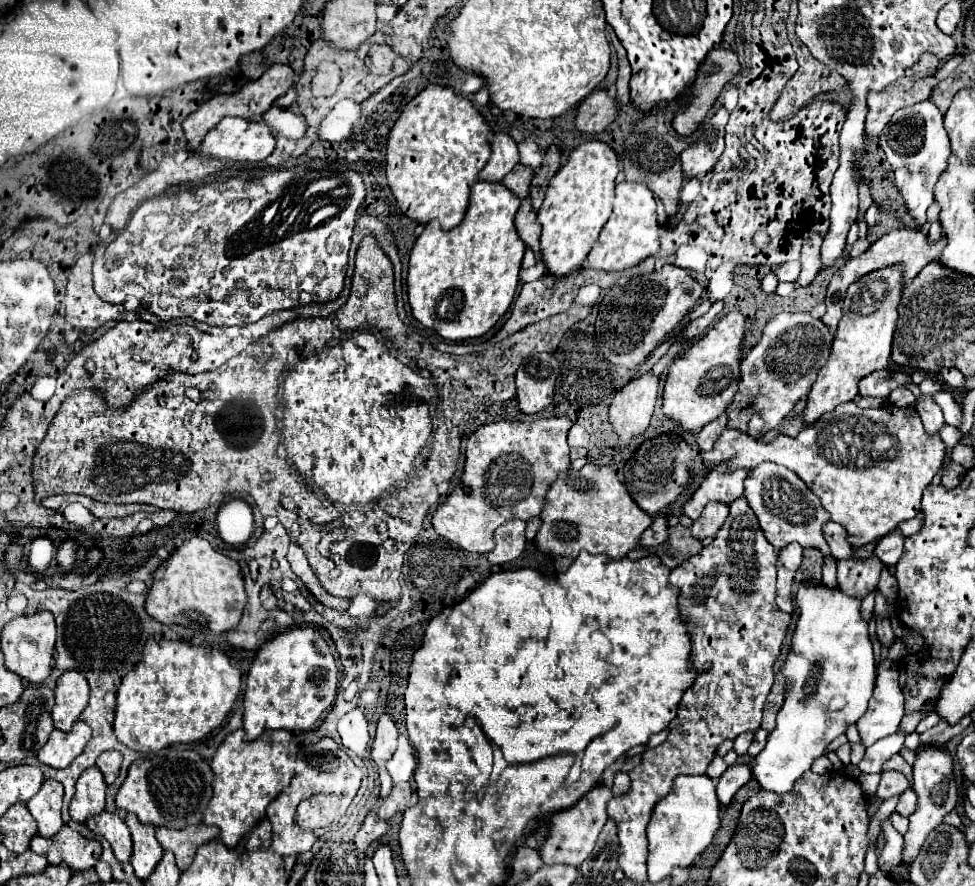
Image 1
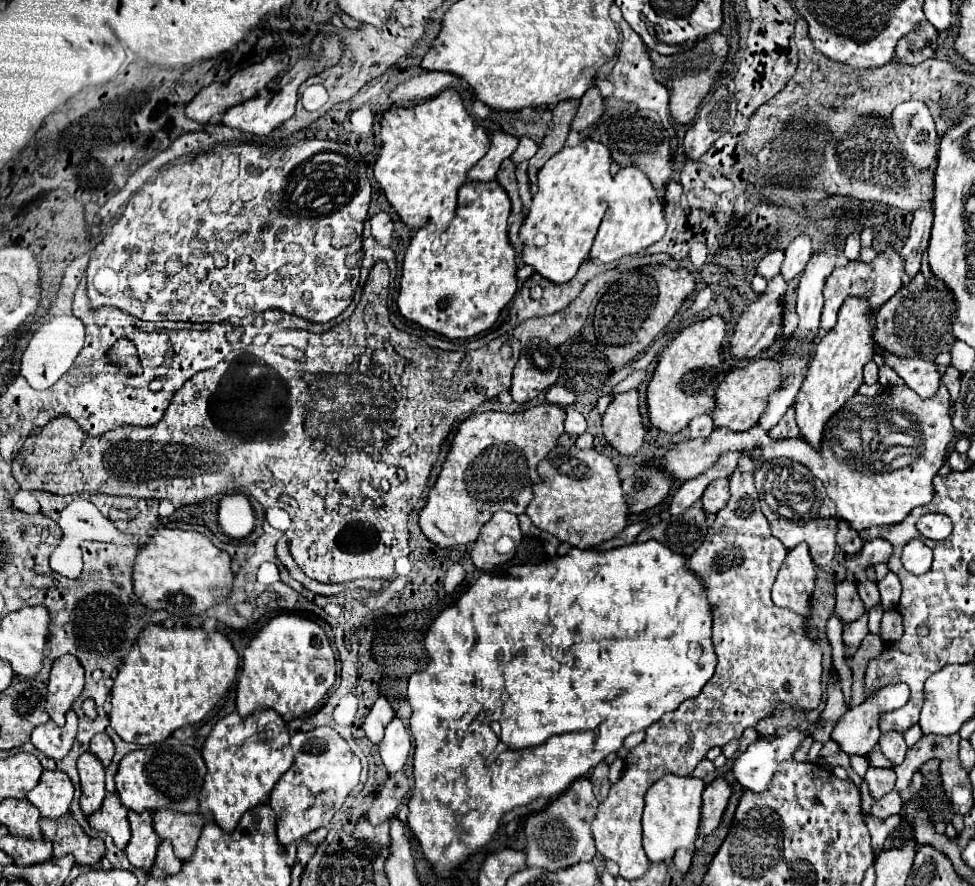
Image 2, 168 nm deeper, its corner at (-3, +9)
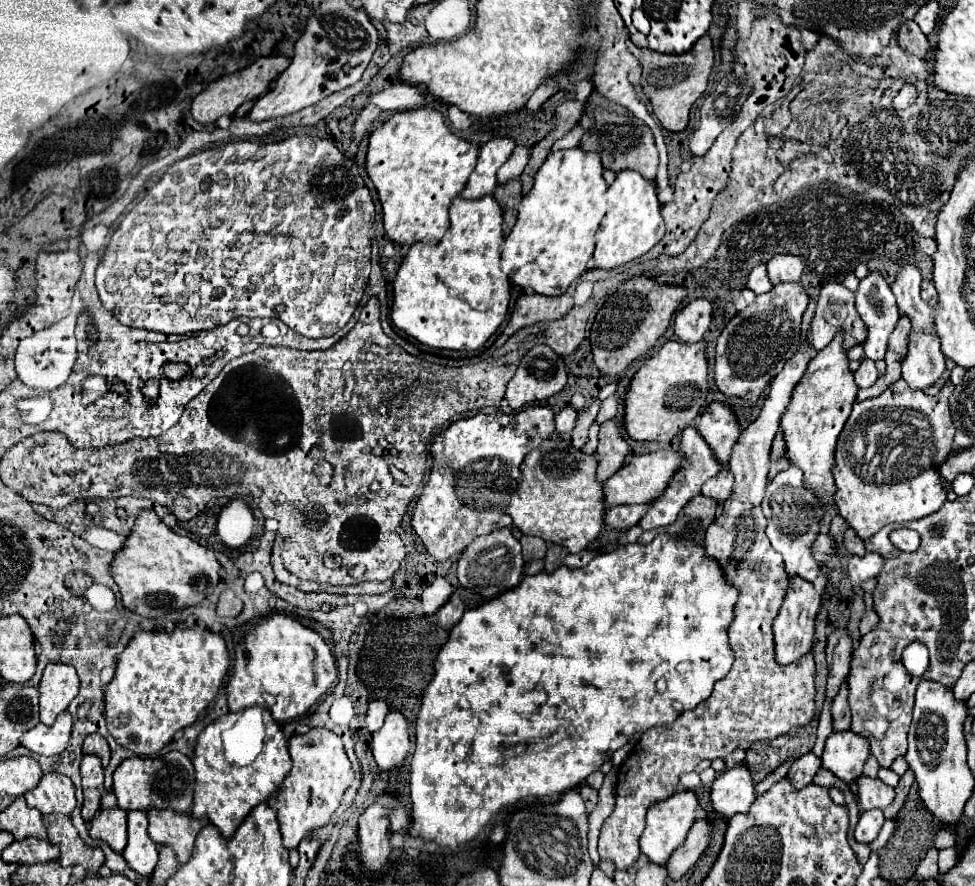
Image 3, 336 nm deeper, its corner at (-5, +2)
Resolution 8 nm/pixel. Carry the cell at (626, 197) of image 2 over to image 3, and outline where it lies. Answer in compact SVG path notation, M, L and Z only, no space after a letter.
M621 170L615 182L610 186L607 185L605 218L601 220L595 236L597 248L593 260L595 260L595 268L603 268L603 270L611 270L621 264L627 264L649 252L653 246L657 246L665 236L665 222L661 216L661 204L657 200L655 184L647 182L635 170Z

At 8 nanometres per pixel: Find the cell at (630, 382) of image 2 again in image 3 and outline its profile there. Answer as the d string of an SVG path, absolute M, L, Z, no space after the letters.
M611 394L607 400L603 400L603 404L601 404L601 410L599 410L599 414L597 414L597 422L605 422L605 420L609 420L609 418L613 418L615 414L617 414L617 408L619 408L619 398L617 398L617 394Z

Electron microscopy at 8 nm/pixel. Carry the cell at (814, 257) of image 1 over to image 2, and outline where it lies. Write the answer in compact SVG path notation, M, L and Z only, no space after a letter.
M799 235L787 245L787 249L783 253L785 253L785 261L781 265L781 277L785 281L793 281L793 279L801 277L807 261L811 257L811 239L805 235Z

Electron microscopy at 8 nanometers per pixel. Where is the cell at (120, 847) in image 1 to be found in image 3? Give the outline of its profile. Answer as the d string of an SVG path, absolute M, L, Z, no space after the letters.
M119 806L99 808L89 822L89 836L105 840L115 852L123 852L127 844L127 812Z

